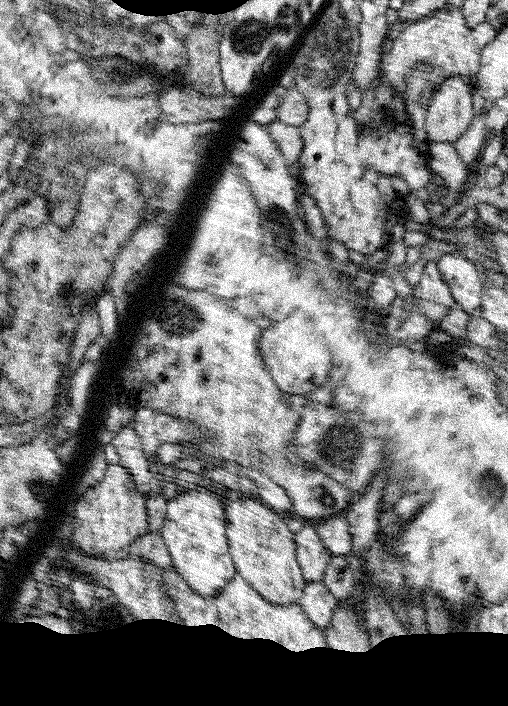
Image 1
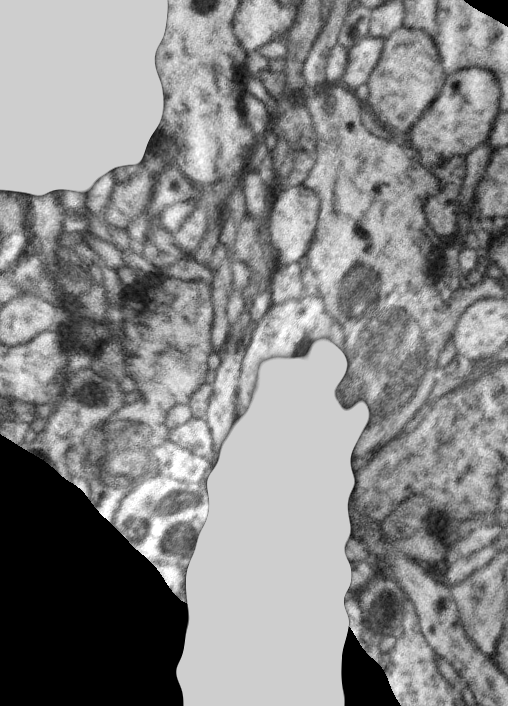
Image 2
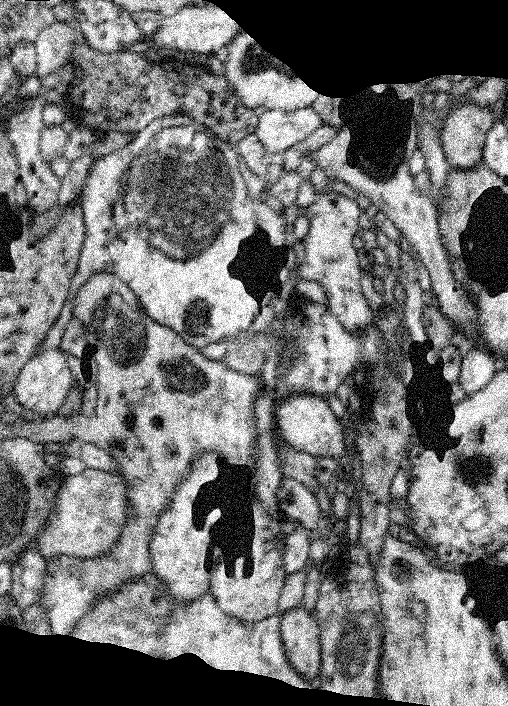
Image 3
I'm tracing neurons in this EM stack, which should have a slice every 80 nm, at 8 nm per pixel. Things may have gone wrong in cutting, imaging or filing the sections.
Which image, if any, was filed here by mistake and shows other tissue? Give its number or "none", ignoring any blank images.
none

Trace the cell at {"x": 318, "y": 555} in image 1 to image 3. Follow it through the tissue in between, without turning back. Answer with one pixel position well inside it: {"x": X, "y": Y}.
{"x": 297, "y": 556}

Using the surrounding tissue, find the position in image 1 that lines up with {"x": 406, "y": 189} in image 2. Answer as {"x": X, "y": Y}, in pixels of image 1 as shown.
{"x": 194, "y": 430}

